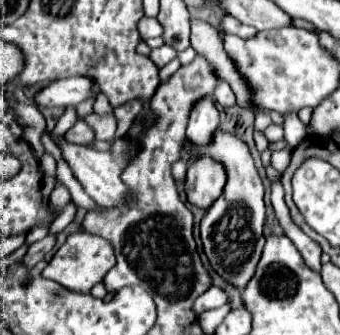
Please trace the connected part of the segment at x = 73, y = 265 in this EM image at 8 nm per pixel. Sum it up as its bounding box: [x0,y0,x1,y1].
[41,230,117,294]

